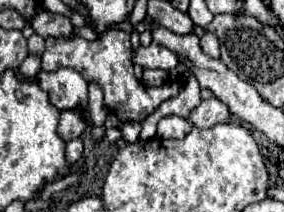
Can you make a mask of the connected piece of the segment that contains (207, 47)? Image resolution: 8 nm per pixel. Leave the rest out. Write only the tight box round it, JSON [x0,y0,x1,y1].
[201,32,219,58]

